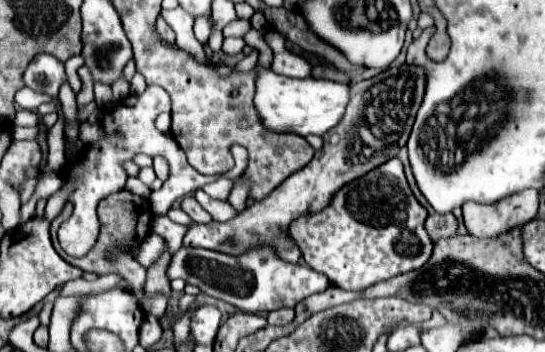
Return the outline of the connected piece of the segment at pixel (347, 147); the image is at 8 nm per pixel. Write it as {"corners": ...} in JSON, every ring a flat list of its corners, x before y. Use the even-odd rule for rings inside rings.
{"corners":[[416,65,390,67,368,81,354,83,350,87,350,103,344,121,330,129,322,139,324,147,314,159,292,177,288,177,280,187,276,187,264,201,256,201,226,223,212,221,208,225,194,225,184,237,184,245,204,247,220,251,226,255,244,255,250,249,274,247,274,253,286,263,298,263,302,257,300,247,290,239,290,223,302,215,318,213,330,205,334,195,354,179,360,179,368,171,380,167,392,159,400,147,406,145,416,113,422,105,426,91,426,69],[368,125,370,135,362,137,360,127]]}

